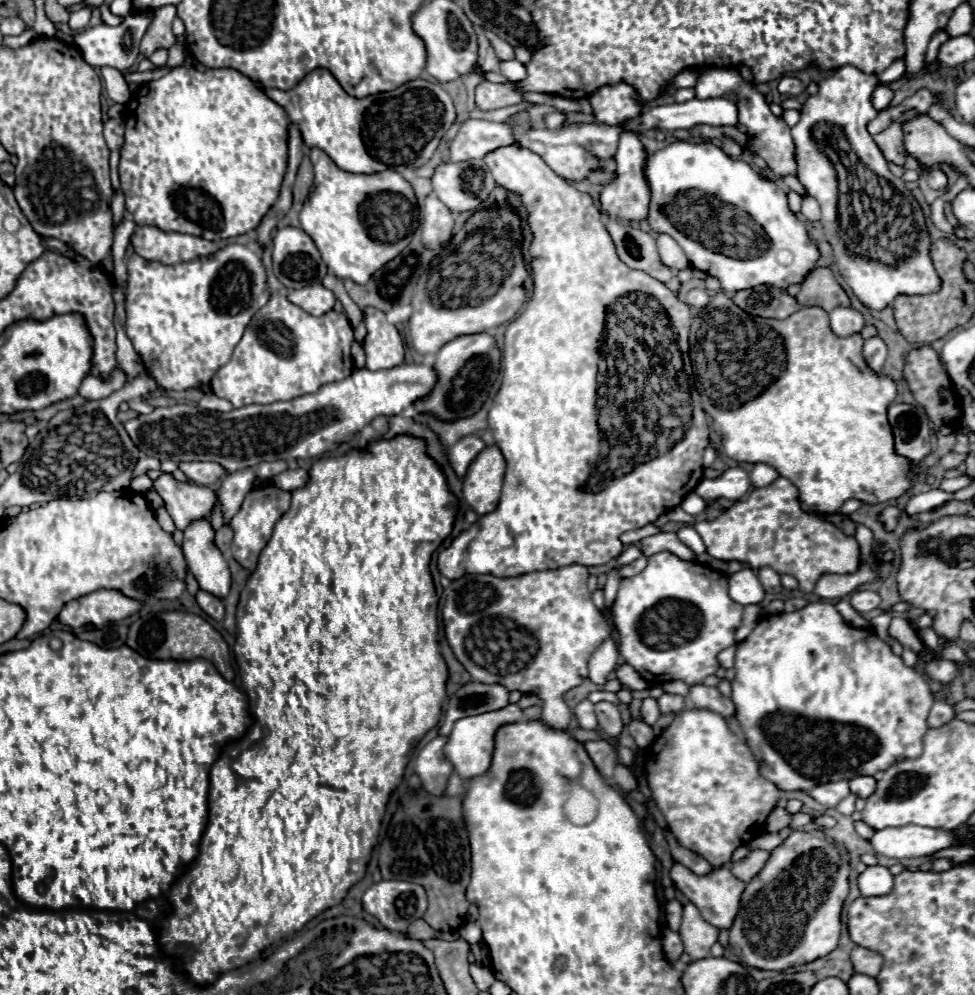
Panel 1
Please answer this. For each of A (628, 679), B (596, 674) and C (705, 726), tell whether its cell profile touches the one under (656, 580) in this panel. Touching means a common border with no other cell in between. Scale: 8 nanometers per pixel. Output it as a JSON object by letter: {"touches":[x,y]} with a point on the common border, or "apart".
{"A":{"touches":[636,670]},"B":{"touches":[617,648]},"C":"apart"}

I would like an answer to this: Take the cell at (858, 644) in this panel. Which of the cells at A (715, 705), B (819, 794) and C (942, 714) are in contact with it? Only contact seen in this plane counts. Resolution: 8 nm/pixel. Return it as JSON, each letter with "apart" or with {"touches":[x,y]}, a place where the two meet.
{"A":{"touches":[735,706]},"B":{"touches":[828,782]},"C":{"touches":[929,713]}}

